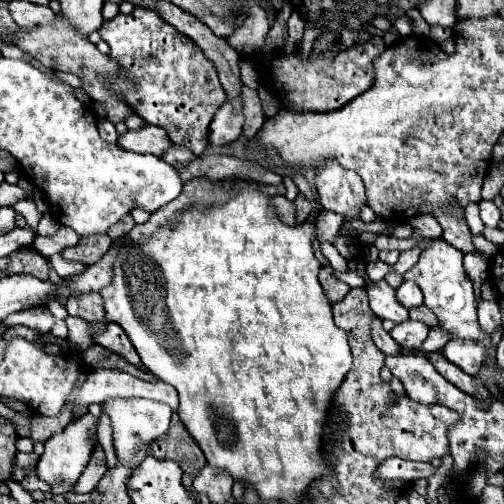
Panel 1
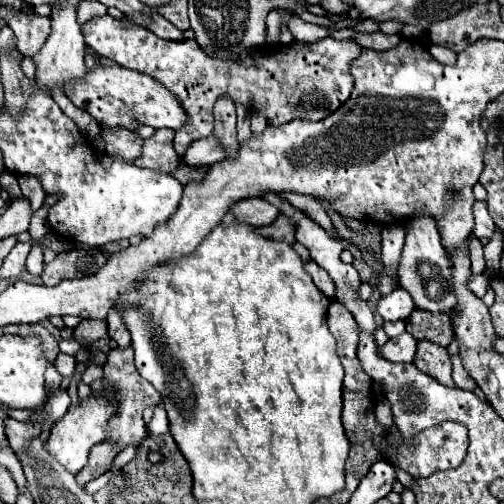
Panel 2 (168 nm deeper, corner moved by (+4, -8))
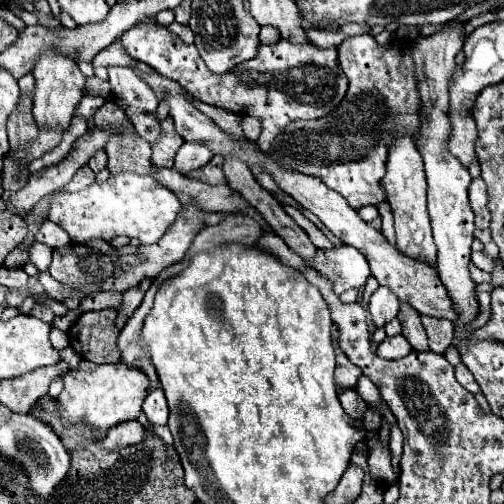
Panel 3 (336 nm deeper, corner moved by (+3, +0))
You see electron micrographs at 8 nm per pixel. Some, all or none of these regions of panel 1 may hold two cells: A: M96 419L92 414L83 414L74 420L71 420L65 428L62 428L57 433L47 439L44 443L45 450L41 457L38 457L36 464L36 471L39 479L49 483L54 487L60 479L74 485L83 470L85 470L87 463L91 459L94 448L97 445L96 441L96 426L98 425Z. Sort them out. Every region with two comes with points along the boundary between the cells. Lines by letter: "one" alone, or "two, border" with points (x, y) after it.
A: one

